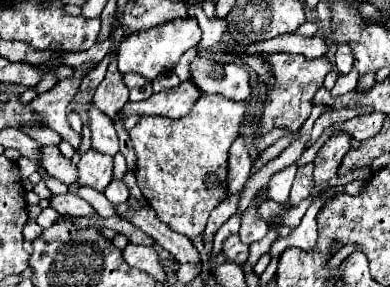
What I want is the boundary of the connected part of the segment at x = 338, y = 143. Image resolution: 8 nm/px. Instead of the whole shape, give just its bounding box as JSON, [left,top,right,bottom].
[313,132,351,182]

